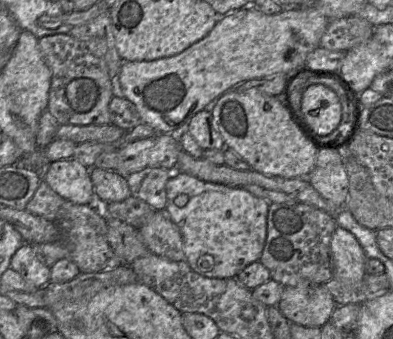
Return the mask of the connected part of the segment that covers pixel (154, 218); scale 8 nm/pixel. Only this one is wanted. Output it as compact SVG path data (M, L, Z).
M154 211L138 232L151 253L172 261L186 261L182 235L165 211Z

